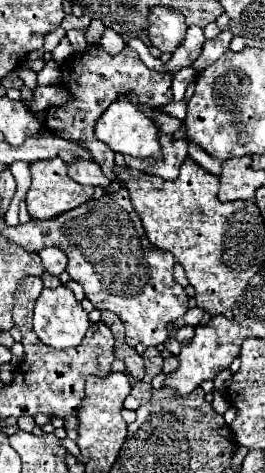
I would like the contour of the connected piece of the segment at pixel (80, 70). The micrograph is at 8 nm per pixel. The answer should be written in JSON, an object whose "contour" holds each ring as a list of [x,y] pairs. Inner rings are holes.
{"contour":[[[89,48],[85,52],[73,54],[69,60],[61,64],[61,86],[71,94],[71,98],[63,106],[49,106],[45,112],[45,128],[65,140],[73,140],[83,144],[97,164],[101,164],[101,170],[111,178],[117,180],[111,172],[115,166],[115,152],[109,146],[103,146],[95,138],[95,122],[111,106],[119,96],[131,92],[131,94],[145,94],[145,106],[157,108],[165,106],[173,100],[171,92],[171,74],[167,72],[155,72],[149,70],[137,56],[135,50],[123,48],[119,54],[109,54],[103,48]]]}

